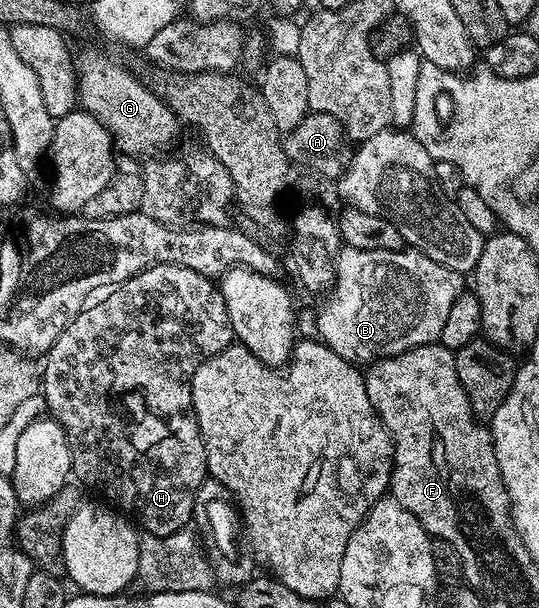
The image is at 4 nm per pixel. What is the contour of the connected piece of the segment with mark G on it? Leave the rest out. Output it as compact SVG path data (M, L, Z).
M86 48L77 53L76 71L81 111L95 116L110 131L115 149L121 155L123 152L126 156L154 158L169 149L166 147L178 136L180 121L163 97L161 100L124 65L117 64L108 53L98 48Z

